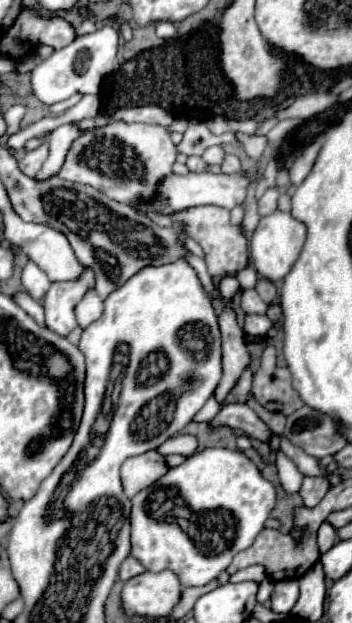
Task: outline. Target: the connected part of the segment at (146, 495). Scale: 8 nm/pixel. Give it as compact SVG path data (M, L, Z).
M206 448L202 452L196 452L192 456L188 456L188 460L176 468L170 468L168 474L164 474L164 478L160 478L154 486L148 486L144 488L140 494L136 494L132 498L132 514L130 514L130 522L132 522L132 556L136 560L142 562L142 566L146 570L152 570L152 572L160 572L160 570L172 570L178 574L182 586L204 586L208 584L210 580L214 580L222 570L226 570L232 562L232 558L240 552L240 550L246 550L248 546L252 546L254 538L258 536L258 532L264 528L264 522L268 520L272 508L274 508L274 502L276 502L276 492L274 492L274 486L262 478L260 470L256 468L256 464L240 450L228 450L228 448Z

